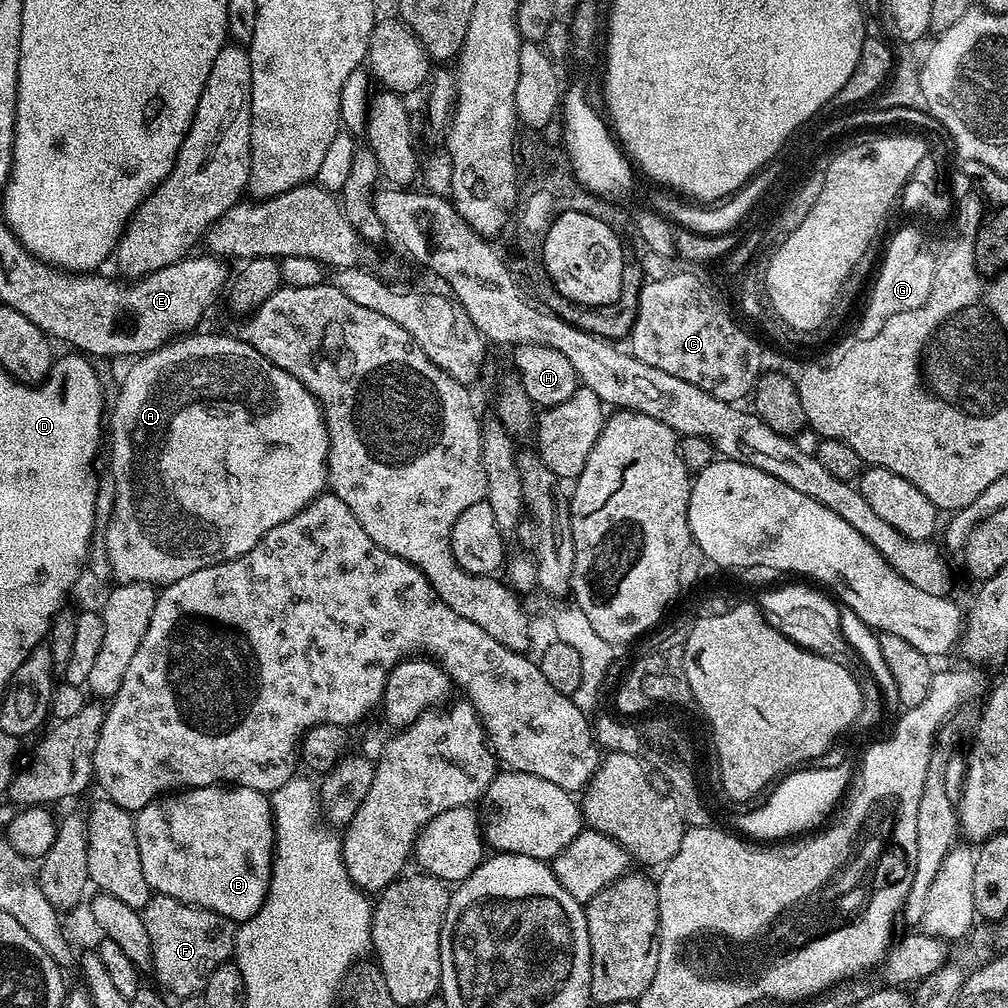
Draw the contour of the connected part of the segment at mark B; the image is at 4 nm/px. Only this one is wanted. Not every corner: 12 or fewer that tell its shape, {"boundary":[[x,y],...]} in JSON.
{"boundary":[[176,790],[135,813],[153,893],[233,922],[260,909],[265,793]]}

